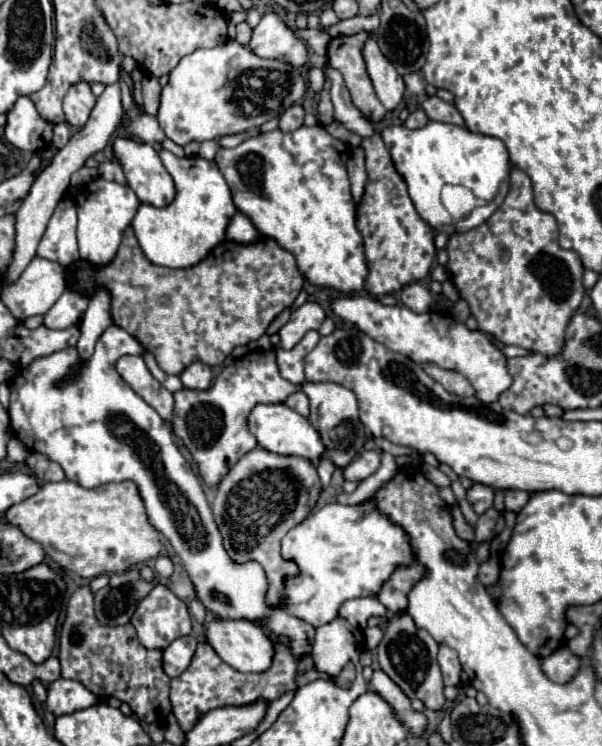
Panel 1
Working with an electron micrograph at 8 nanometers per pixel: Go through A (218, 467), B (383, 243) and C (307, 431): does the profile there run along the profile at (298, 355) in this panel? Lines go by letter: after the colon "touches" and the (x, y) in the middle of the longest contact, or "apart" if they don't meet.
A: touches (280, 373)
B: apart
C: apart

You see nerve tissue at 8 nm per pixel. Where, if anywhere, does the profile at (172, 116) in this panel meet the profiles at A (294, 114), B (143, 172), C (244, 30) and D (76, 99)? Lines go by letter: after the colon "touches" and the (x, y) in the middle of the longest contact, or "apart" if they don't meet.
A: touches (288, 108)
B: apart
C: touches (239, 43)
D: apart

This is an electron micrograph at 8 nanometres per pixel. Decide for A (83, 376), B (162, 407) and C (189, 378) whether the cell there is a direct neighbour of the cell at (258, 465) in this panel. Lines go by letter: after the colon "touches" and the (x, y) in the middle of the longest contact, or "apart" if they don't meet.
A: touches (243, 562)
B: apart
C: apart

